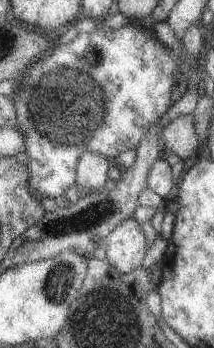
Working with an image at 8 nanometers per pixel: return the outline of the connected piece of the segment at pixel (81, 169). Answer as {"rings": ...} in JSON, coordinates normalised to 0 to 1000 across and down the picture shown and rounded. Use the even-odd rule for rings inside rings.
{"rings":[[[393,437],[355,471],[355,529],[416,552],[481,540],[523,471],[528,463],[495,448]]]}

